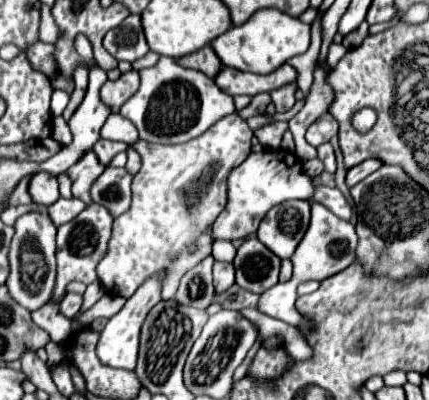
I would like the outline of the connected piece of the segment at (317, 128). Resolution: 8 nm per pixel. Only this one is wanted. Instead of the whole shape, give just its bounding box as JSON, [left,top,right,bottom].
[306,114,338,146]

